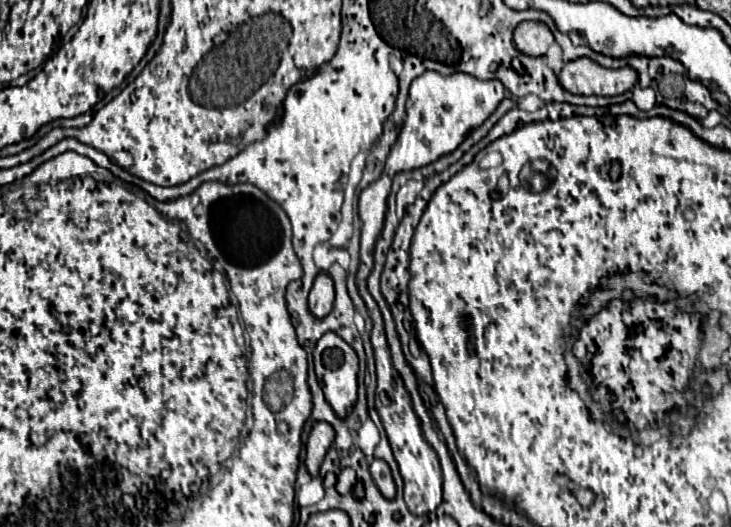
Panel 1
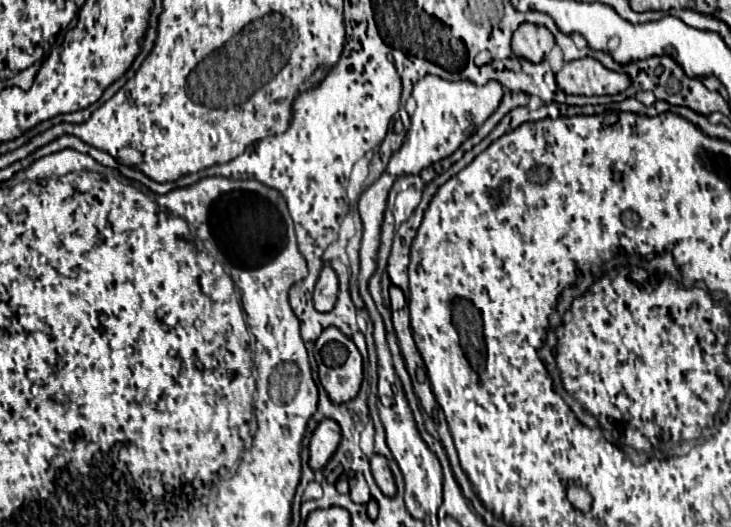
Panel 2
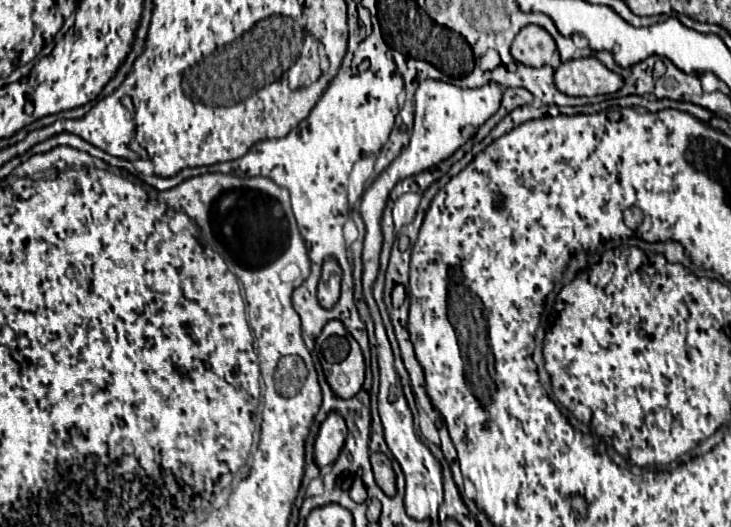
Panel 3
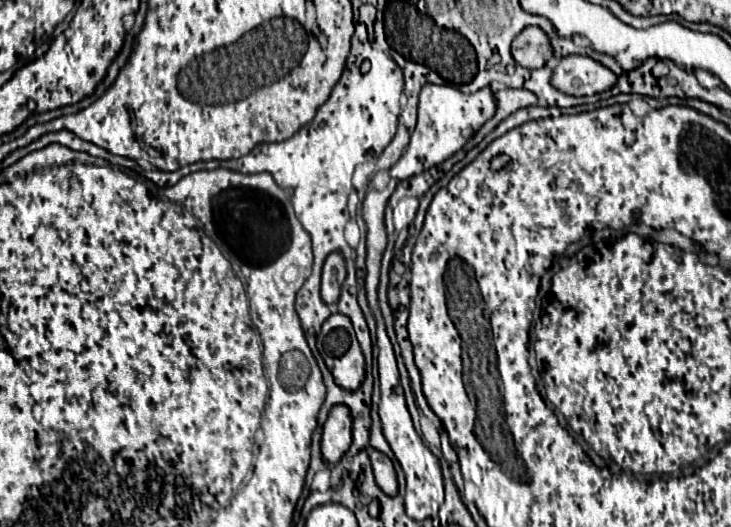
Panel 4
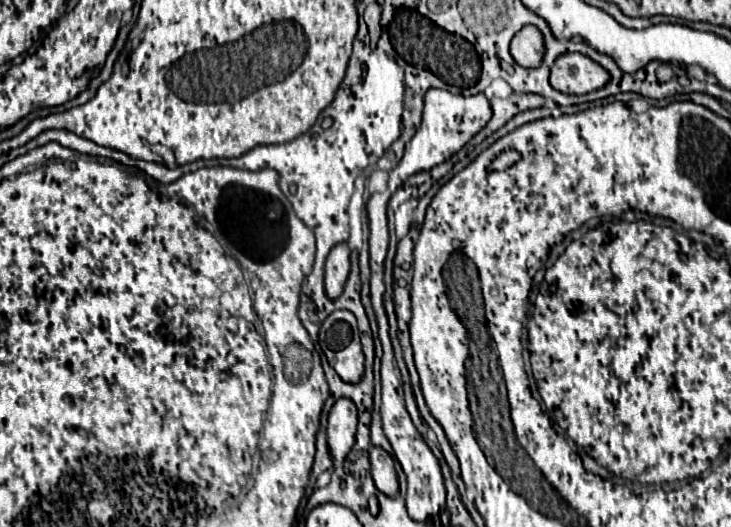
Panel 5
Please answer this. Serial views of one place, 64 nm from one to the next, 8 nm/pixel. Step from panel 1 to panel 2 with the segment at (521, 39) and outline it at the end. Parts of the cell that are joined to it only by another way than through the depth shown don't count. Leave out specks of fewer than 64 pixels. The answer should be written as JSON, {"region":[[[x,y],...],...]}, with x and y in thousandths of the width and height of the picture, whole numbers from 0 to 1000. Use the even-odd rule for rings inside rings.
{"region":[[[714,46],[700,68],[700,99],[728,121],[741,118],[755,91],[758,68],[752,65],[752,57],[736,46]]]}

